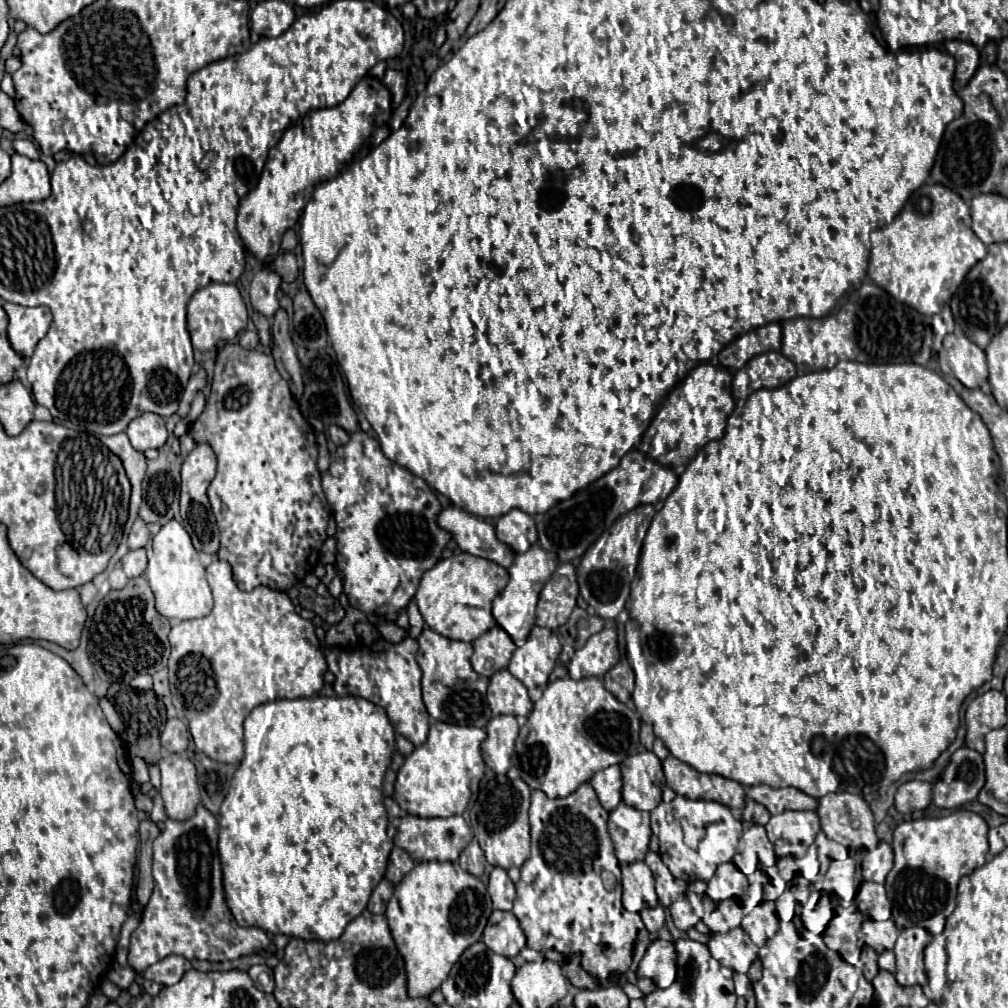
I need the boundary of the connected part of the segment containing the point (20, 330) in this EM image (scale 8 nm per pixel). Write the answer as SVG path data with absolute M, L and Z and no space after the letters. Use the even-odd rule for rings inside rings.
M3 303L9 315L9 343L23 357L29 359L37 343L47 335L51 325L51 311L47 307L23 307L15 303Z

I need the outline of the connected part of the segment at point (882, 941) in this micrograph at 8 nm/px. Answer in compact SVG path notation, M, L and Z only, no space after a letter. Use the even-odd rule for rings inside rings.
M867 919L861 927L859 939L865 945L869 945L871 949L875 949L877 953L883 953L883 951L889 951L889 949L895 947L897 935L899 935L899 929L897 929L893 919L881 921L881 923L873 921L873 919Z

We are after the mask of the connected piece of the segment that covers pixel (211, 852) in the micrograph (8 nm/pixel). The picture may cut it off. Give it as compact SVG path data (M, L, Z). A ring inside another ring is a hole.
M197 807L197 813L185 821L165 819L165 829L153 841L153 895L143 911L139 927L131 935L131 947L127 963L135 973L143 973L147 967L157 963L167 955L181 955L185 959L207 959L207 961L233 961L243 955L257 953L271 945L271 939L265 931L257 927L239 927L225 907L223 883L221 883L221 865L217 855L217 819L203 807ZM219 925L231 925L231 937L225 939L223 931L217 931Z

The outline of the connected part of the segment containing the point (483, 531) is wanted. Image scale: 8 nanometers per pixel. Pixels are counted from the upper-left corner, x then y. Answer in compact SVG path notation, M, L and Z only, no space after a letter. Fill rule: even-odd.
M445 507L437 515L437 525L453 535L461 551L475 557L483 557L509 569L513 563L513 551L495 537L495 527L485 519L479 519L459 507Z

